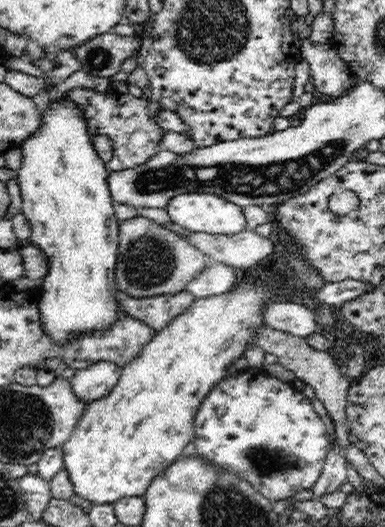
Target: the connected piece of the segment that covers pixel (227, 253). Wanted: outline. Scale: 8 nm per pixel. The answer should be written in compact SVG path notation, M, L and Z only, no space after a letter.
M247 228L232 236L190 231L183 237L201 250L209 261L222 262L234 268L250 268L272 254L272 241Z

